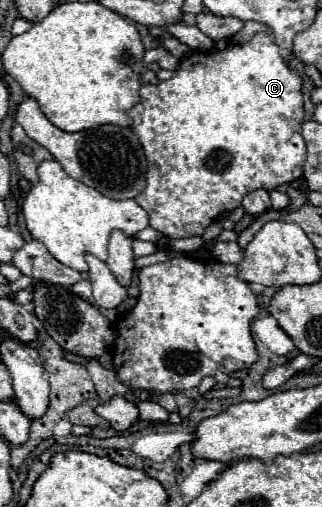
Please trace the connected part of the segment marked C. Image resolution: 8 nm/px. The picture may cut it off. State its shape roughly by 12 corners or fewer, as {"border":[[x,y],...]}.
{"border":[[271,32],[193,52],[129,110],[135,202],[201,236],[299,180],[303,78]]}

